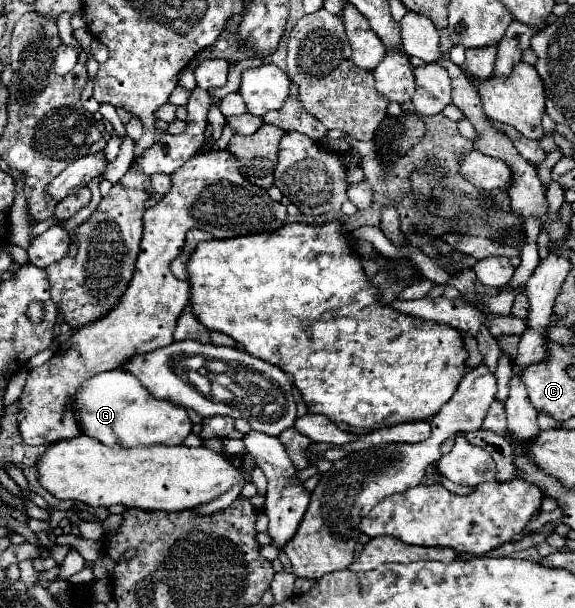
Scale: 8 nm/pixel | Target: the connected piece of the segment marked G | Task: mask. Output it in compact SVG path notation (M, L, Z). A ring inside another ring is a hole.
M105 371L81 383L73 403L77 419L85 435L107 447L149 447L149 445L181 445L191 435L191 421L183 407L155 399L129 371Z

